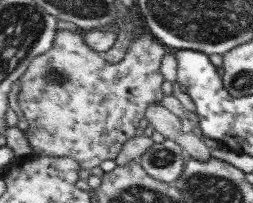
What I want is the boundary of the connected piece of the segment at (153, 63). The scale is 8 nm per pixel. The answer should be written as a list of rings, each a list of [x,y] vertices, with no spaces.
[[[144,24],[137,40],[129,46],[125,58],[117,64],[111,64],[102,53],[86,43],[83,31],[59,30],[53,46],[37,55],[19,80],[17,103],[28,123],[24,131],[25,146],[32,146],[37,155],[74,158],[83,169],[101,166],[105,160],[115,160],[124,144],[137,136],[137,128],[141,120],[146,118],[148,108],[160,104],[165,96],[161,88],[165,82],[161,74],[161,62],[169,51],[170,48],[155,39]]]

